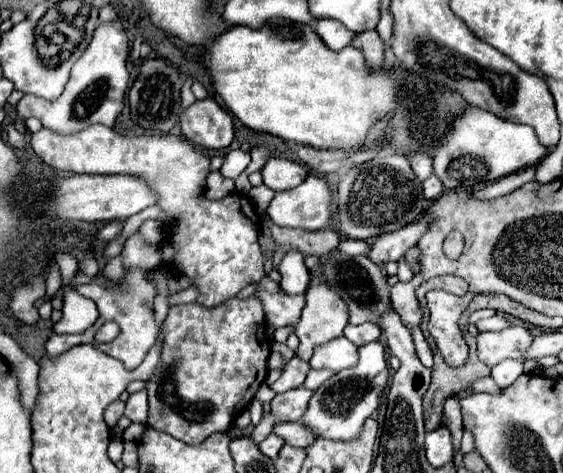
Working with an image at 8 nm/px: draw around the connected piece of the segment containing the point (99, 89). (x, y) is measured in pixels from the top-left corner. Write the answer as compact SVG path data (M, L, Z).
M115 18L111 22L99 24L95 28L95 36L91 44L87 46L83 56L75 62L65 92L53 102L25 94L17 104L17 116L21 120L35 116L41 120L45 128L51 128L53 132L59 134L73 134L91 124L103 124L111 128L125 104L125 90L129 80L129 72L125 66L127 58L129 58L129 44L121 20Z

